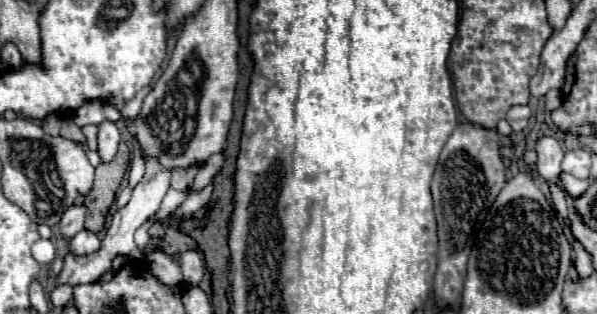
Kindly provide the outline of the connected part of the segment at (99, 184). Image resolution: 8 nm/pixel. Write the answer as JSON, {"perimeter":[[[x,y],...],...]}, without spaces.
{"perimeter":[[[121,143],[119,151],[111,163],[97,165],[93,189],[91,189],[89,197],[85,199],[85,205],[91,213],[91,215],[87,215],[85,229],[93,231],[93,233],[99,233],[99,229],[103,229],[105,213],[109,211],[109,207],[115,199],[115,191],[121,185],[121,179],[129,169],[129,161],[131,161],[129,147],[125,143]]]}

